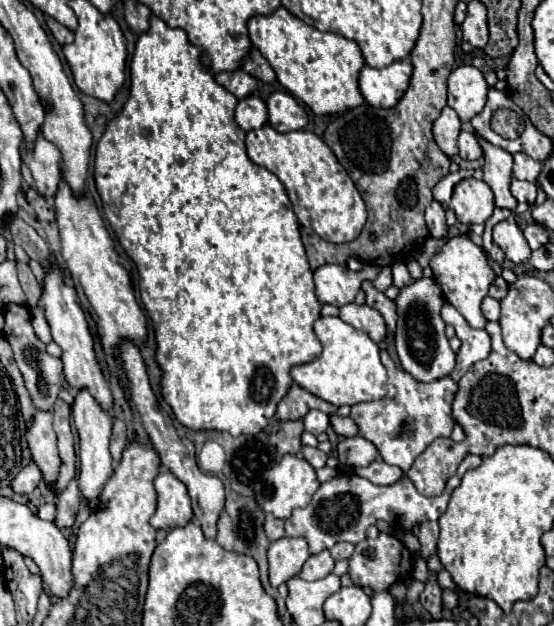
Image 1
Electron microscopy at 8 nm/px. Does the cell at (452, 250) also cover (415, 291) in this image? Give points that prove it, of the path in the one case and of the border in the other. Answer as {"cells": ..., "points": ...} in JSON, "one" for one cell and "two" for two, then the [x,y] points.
{"cells":"two","points":[[433,278],[436,281],[436,284],[438,284],[438,286],[440,286],[440,288],[442,289],[442,294],[443,297],[446,299],[446,302]]}

